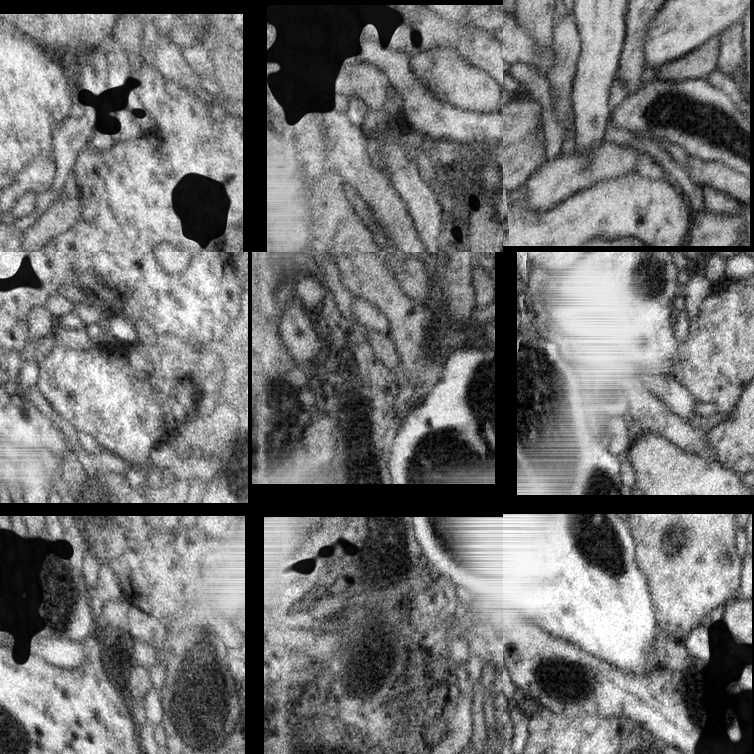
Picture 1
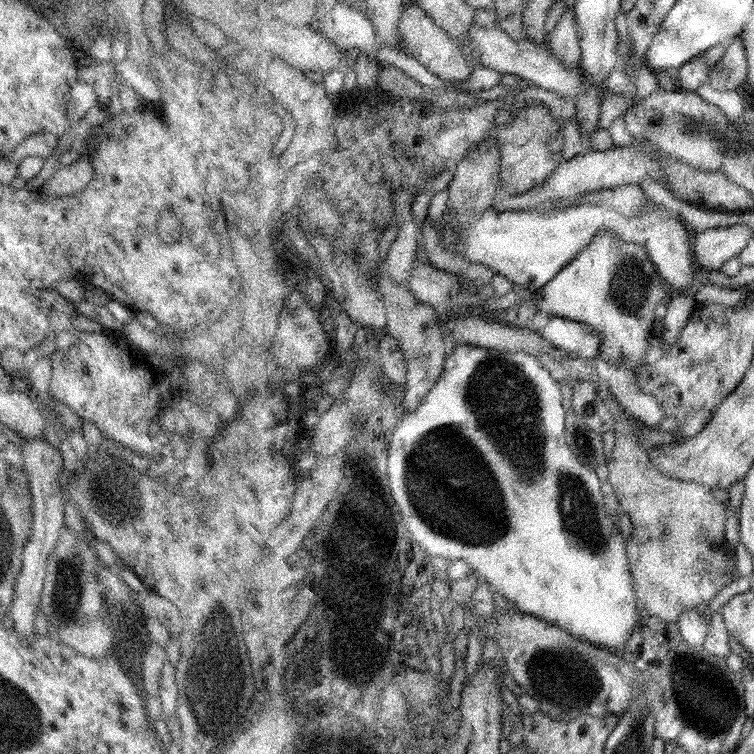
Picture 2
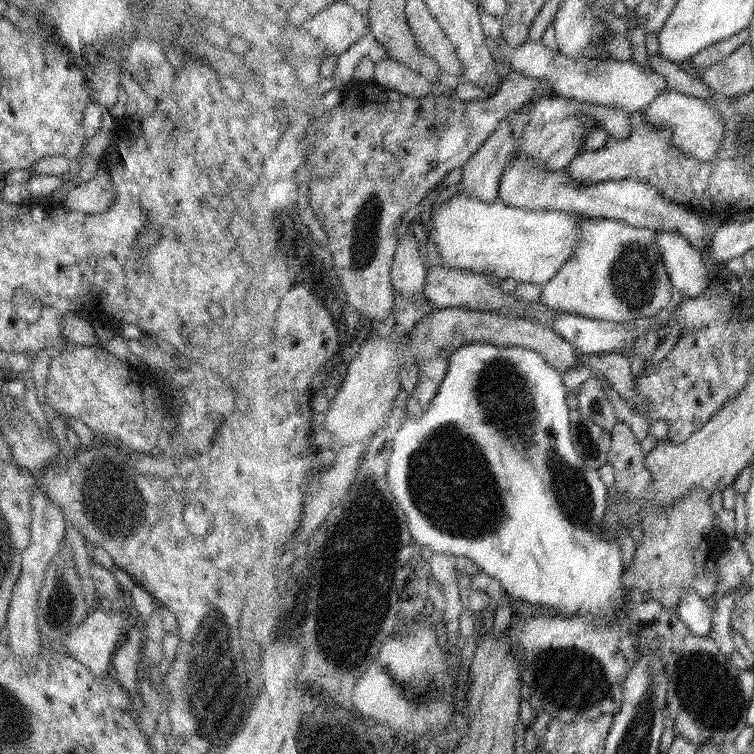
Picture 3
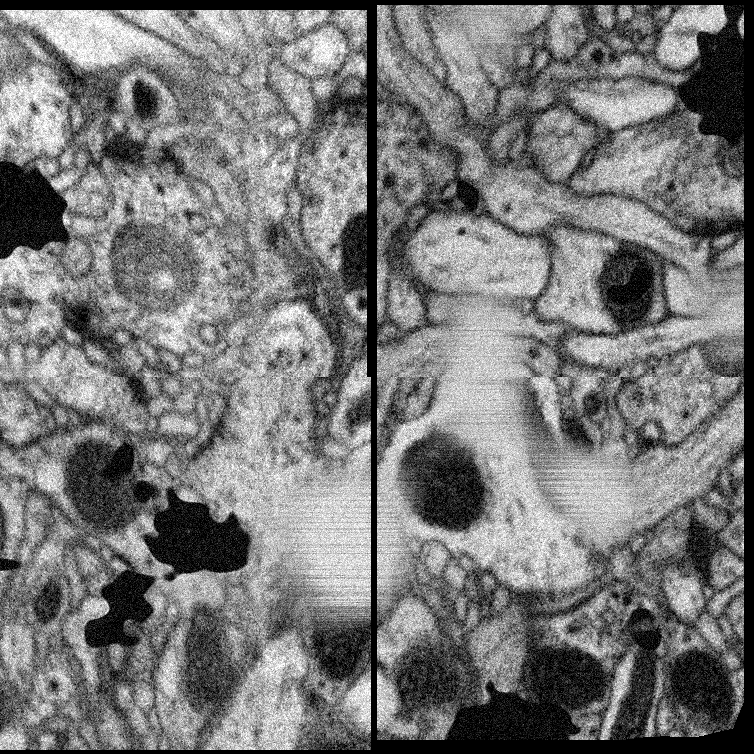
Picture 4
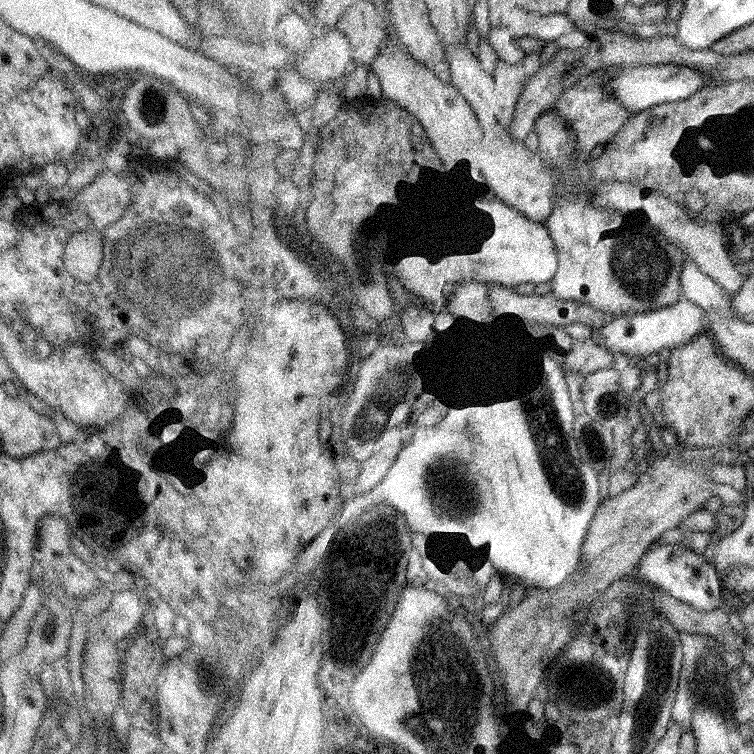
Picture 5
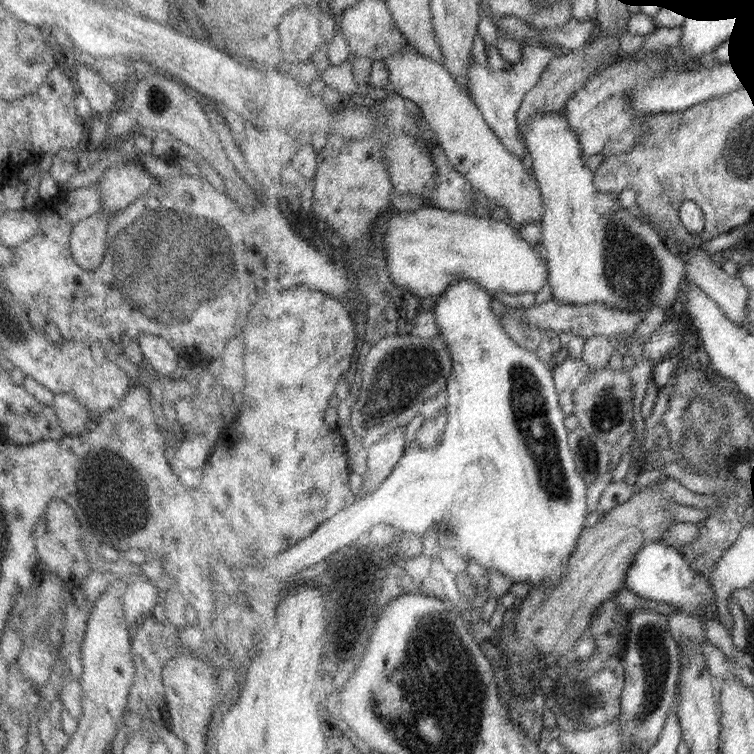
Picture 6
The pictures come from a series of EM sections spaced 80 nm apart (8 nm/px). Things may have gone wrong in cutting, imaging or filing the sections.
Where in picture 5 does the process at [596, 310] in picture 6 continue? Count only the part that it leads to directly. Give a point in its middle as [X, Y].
[538, 309]

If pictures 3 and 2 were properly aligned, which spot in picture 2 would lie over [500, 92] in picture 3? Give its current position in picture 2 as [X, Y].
[496, 95]

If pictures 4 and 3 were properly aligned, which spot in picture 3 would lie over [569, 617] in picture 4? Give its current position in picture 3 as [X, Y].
[576, 621]

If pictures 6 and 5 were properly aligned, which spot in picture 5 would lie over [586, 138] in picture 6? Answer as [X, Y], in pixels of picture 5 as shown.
[590, 127]

